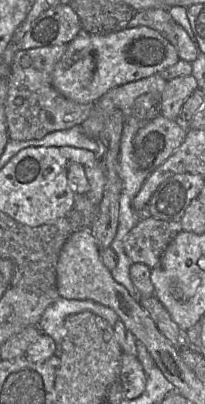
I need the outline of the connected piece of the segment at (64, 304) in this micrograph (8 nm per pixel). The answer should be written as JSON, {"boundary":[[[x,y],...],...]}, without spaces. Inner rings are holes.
{"boundary":[[[59,297],[44,311],[37,327],[44,333],[51,336],[56,347],[61,345],[65,335],[65,319],[73,314],[89,311],[94,313],[111,326],[119,320],[118,315],[110,308],[90,300],[69,300]]]}

